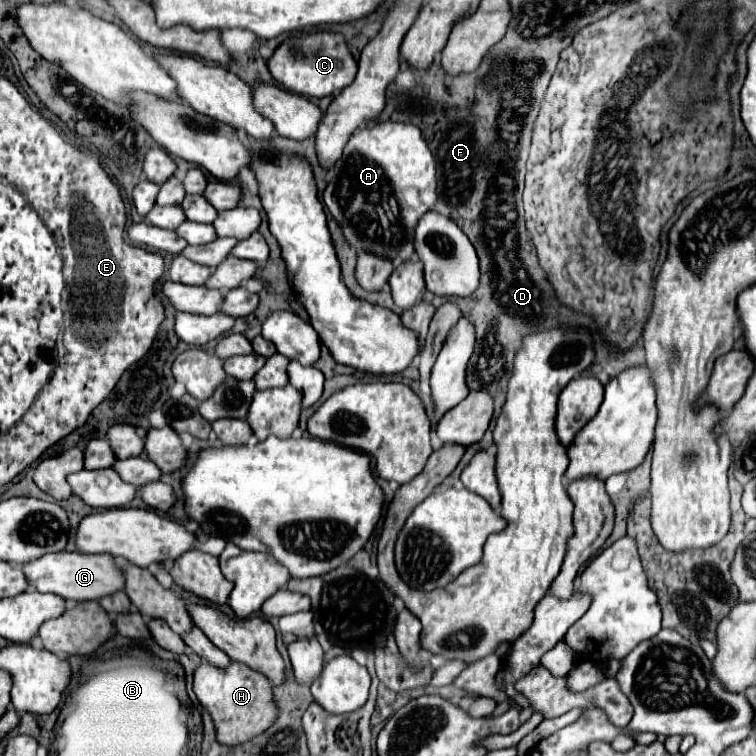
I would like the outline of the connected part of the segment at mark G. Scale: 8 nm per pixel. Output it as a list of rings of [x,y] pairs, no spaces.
[[[52,553],[46,557],[40,557],[38,561],[32,561],[30,565],[24,565],[22,571],[26,571],[28,587],[36,589],[40,593],[54,593],[68,601],[98,601],[100,597],[106,597],[110,593],[116,593],[124,589],[124,573],[120,561],[110,555],[86,555],[86,553]]]

